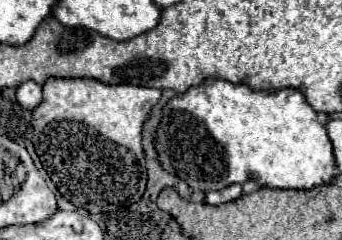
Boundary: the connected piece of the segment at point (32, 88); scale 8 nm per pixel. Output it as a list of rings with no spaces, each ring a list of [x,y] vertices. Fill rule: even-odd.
[[[27,80],[23,84],[17,86],[17,102],[27,108],[27,110],[33,110],[39,102],[43,100],[43,92],[41,92],[41,86],[33,80]]]

